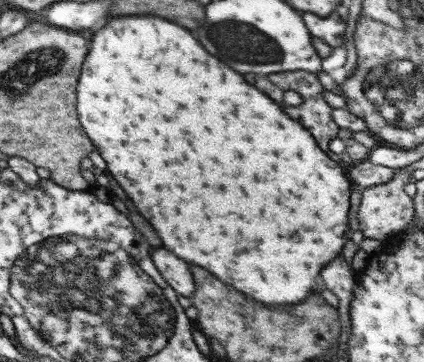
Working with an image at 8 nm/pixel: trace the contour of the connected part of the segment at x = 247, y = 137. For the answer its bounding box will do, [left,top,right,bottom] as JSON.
[77,16,349,304]

